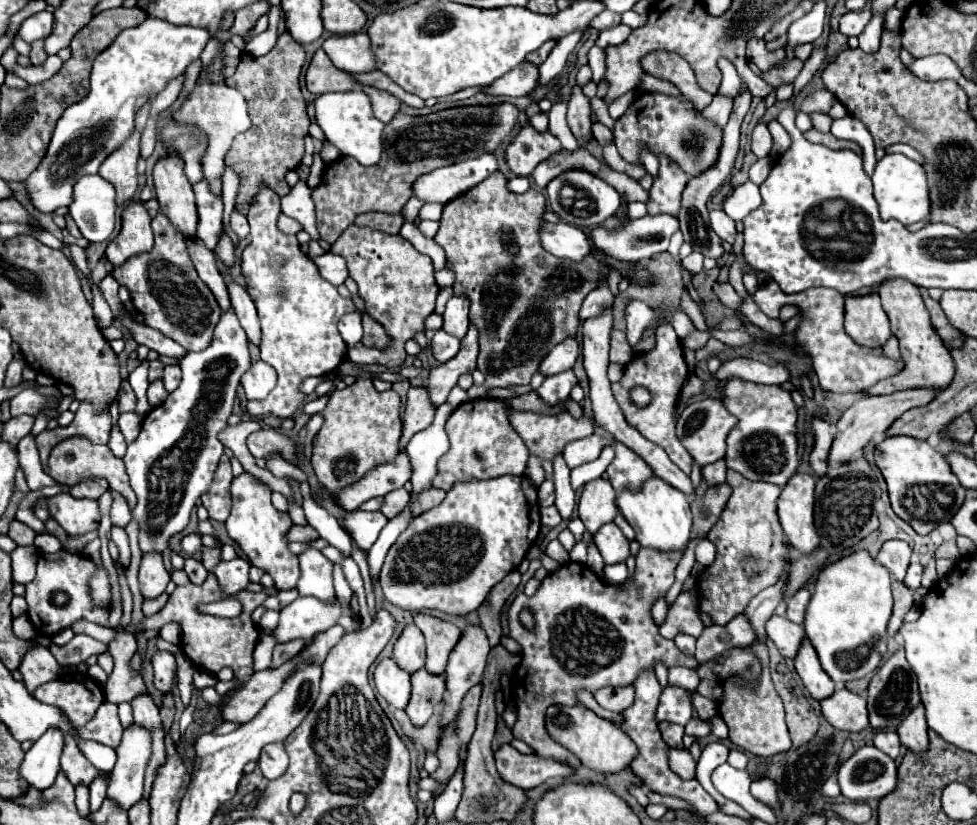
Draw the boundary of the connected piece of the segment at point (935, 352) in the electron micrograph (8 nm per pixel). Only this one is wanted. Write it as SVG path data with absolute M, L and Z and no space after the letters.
M887 279L879 285L881 289L881 303L883 309L891 321L891 331L899 339L901 345L901 357L905 361L905 369L891 379L879 381L877 385L869 387L865 393L867 395L889 395L893 391L901 389L911 389L911 387L933 387L933 389L945 389L951 385L955 377L955 363L949 351L945 349L941 337L931 329L929 313L923 305L919 287L915 287L911 281L905 279Z

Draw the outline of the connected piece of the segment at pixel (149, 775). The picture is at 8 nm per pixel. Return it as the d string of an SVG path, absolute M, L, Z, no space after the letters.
M149 695L135 697L131 701L131 707L133 707L135 725L139 725L139 727L143 727L151 733L151 749L153 751L151 751L151 757L149 757L149 763L147 763L147 769L145 769L145 791L143 791L143 797L149 799L153 781L157 779L157 771L167 761L165 731L163 731L163 723L161 723L161 717L159 717L159 709Z

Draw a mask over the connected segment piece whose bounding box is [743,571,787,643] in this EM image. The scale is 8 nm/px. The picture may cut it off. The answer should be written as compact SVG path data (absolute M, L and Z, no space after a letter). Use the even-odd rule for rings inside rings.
M787 571L783 573L783 577L779 579L777 585L761 591L759 595L755 595L749 605L745 607L743 615L747 617L747 621L751 623L753 631L755 631L755 641L753 643L765 643L767 635L765 635L765 621L773 615L775 607L783 601L783 583L785 583Z

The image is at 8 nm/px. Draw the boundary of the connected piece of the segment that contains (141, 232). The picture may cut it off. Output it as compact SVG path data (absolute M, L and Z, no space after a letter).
M131 201L123 209L121 219L121 233L107 245L107 259L113 265L121 265L127 257L145 253L153 247L151 217L141 201Z

